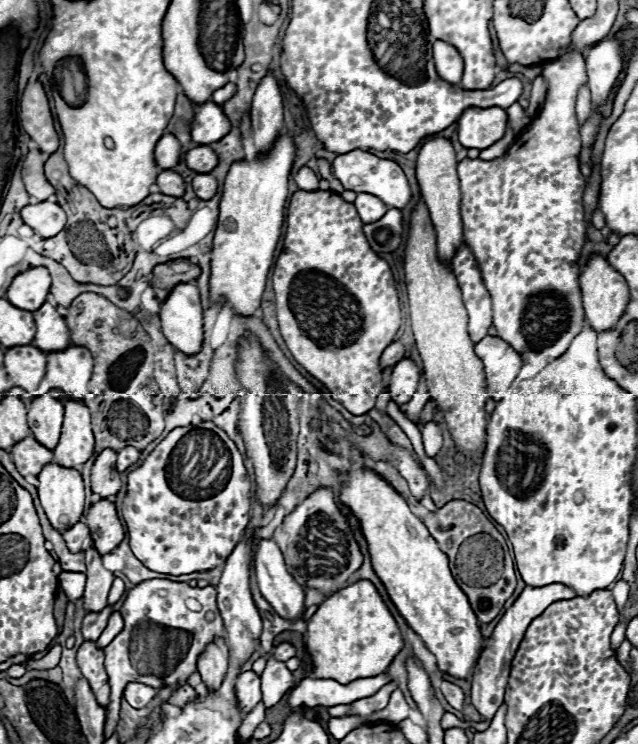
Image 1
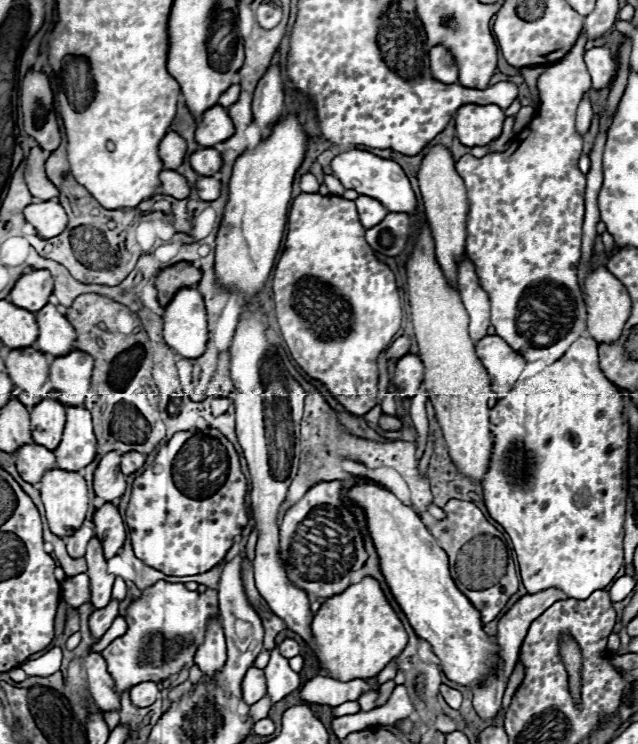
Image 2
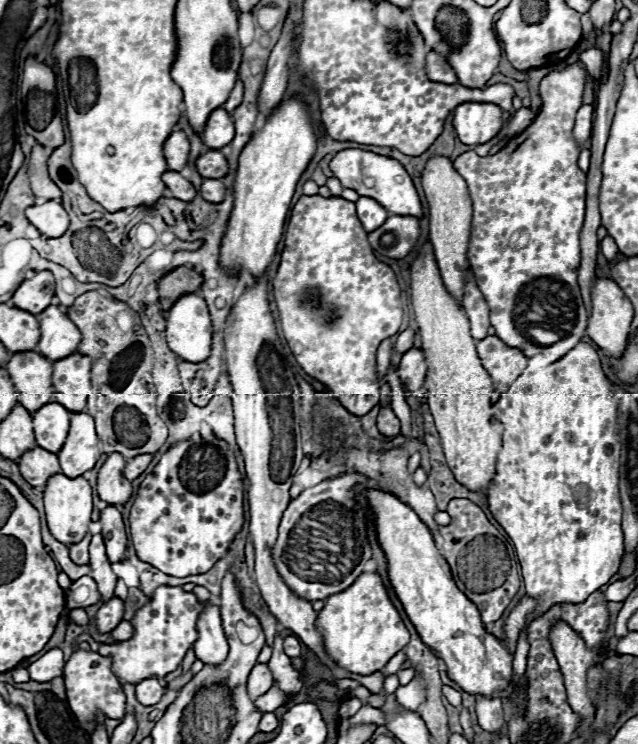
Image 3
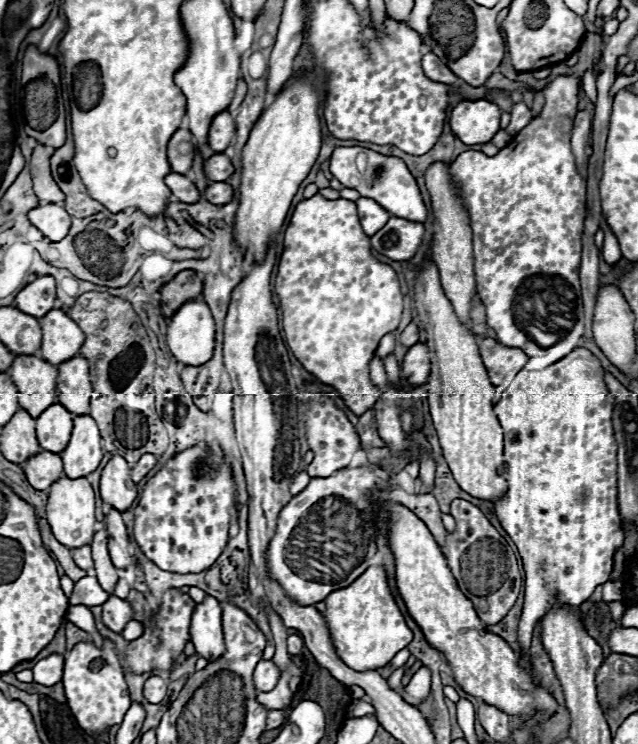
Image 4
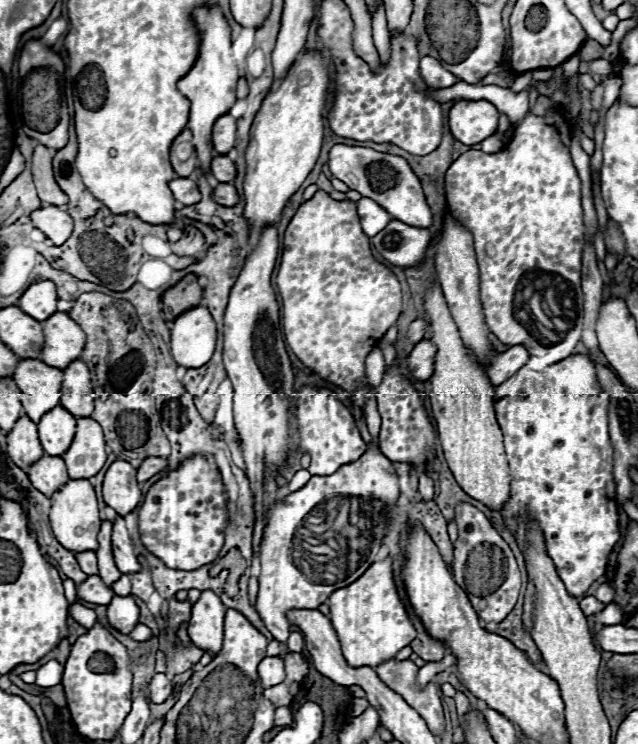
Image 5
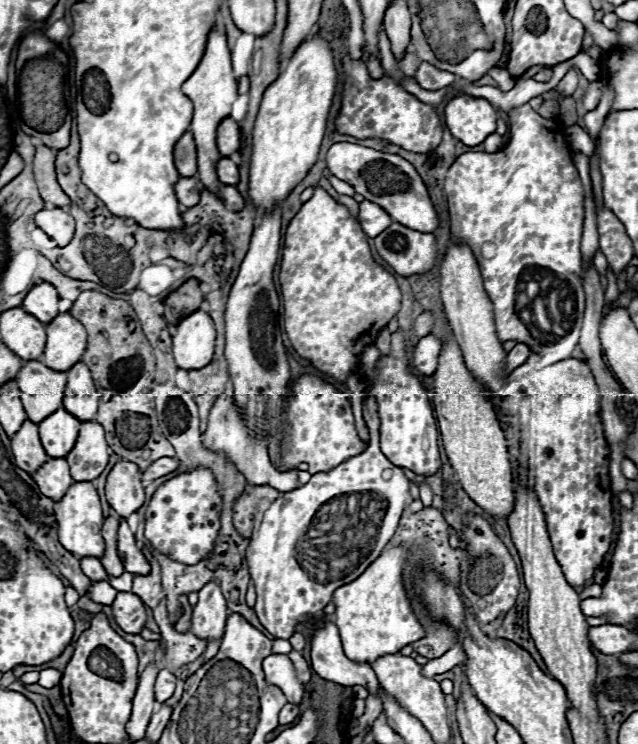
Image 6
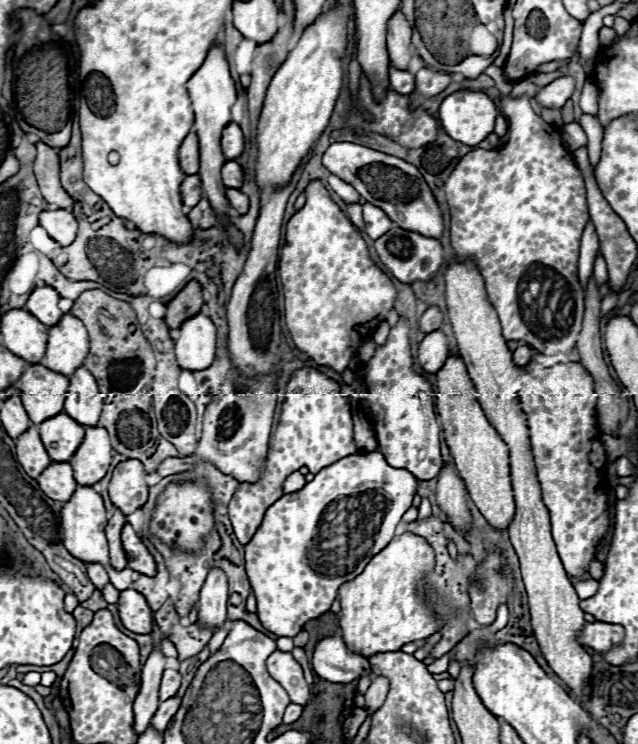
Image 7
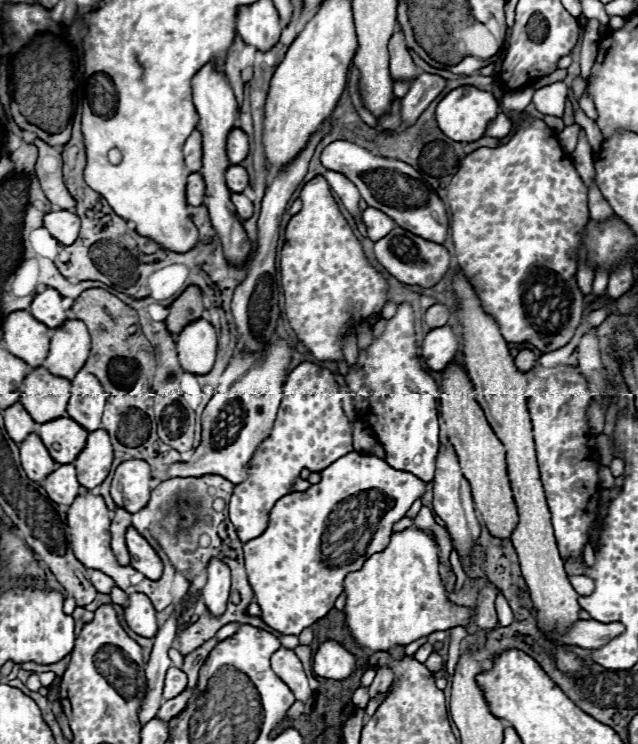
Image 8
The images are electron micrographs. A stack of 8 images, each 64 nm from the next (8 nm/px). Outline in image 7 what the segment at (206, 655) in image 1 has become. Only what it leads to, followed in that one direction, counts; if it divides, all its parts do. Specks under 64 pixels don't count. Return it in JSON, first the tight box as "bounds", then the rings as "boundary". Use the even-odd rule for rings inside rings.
{"bounds":[198,568,228,628],"boundary":[[[210,568],[208,578],[200,590],[200,612],[198,624],[224,628],[226,624],[226,602],[228,602],[228,578],[220,568]]]}

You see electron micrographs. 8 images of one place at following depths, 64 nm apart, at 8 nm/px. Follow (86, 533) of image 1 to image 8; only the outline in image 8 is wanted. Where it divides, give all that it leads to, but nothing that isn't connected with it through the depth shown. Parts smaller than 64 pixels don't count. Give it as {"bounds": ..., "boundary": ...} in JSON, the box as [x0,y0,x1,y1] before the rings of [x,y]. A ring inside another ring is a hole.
{"bounds":[92,570,116,594],"boundary":[[[92,570],[92,584],[94,584],[96,590],[102,592],[102,594],[108,594],[108,592],[116,586],[114,580],[112,580],[110,576],[106,576],[104,572],[100,572],[100,570]]]}

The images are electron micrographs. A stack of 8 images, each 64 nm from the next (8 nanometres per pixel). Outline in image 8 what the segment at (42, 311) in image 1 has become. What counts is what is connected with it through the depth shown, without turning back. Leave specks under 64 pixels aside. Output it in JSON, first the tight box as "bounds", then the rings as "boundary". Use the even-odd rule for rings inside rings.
{"bounds":[44,320,90,380],"boundary":[[[66,320],[60,328],[54,330],[50,340],[50,352],[44,360],[44,368],[48,372],[56,372],[56,376],[64,376],[72,380],[76,372],[84,366],[90,354],[90,334],[82,320]]]}

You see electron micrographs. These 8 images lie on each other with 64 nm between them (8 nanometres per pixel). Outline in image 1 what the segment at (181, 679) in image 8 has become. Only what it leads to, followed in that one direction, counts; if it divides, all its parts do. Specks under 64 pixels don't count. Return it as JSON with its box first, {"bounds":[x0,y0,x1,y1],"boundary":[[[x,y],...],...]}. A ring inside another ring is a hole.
{"bounds":[124,682,158,708],"boundary":[[[130,682],[124,690],[124,698],[128,700],[130,706],[144,708],[156,698],[156,692],[158,690],[152,688],[152,686],[146,686],[146,684],[140,684],[140,682]]]}

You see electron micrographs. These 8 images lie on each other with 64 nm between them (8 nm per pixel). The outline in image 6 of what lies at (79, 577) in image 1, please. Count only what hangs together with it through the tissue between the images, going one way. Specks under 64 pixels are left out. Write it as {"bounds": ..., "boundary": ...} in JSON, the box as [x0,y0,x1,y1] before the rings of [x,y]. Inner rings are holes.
{"bounds":[88,580,116,604],"boundary":[[[104,580],[104,582],[92,582],[90,590],[88,590],[88,596],[94,600],[94,602],[100,602],[100,604],[112,604],[112,600],[116,598],[116,590]]]}

